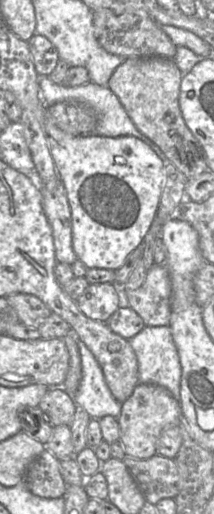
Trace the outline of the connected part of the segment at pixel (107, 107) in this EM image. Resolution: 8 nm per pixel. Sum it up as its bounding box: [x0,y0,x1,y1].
[39,76,169,164]

